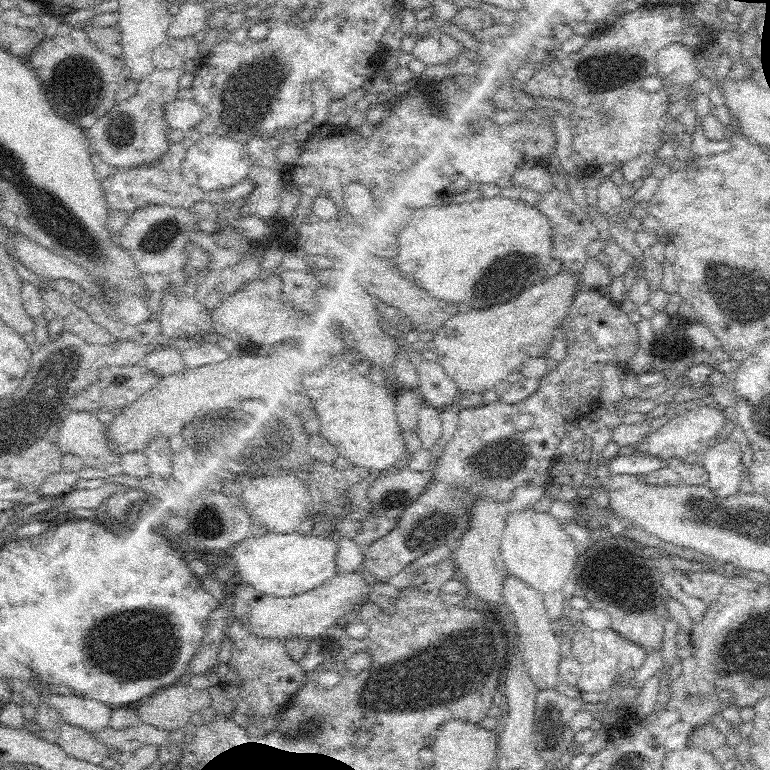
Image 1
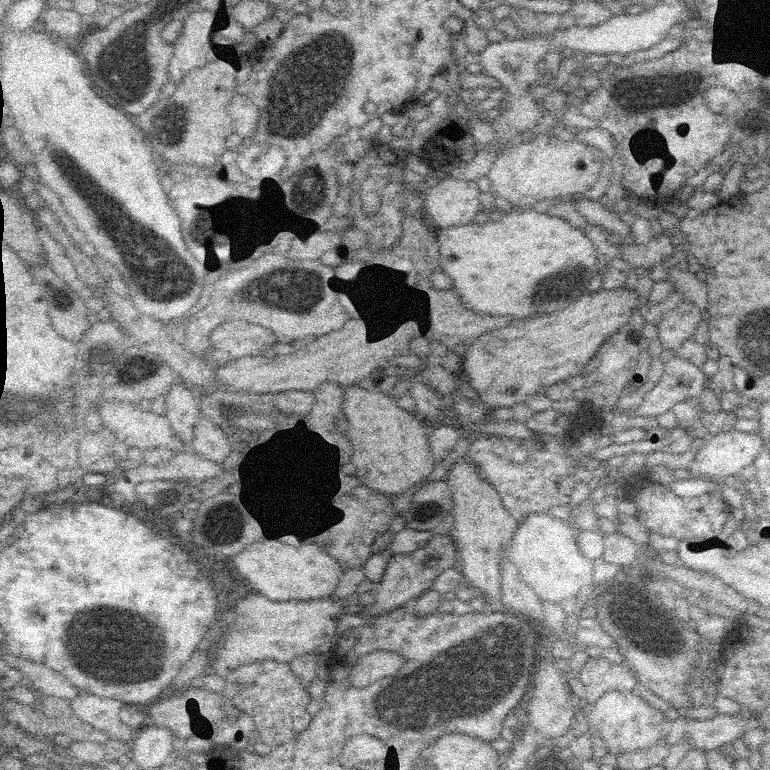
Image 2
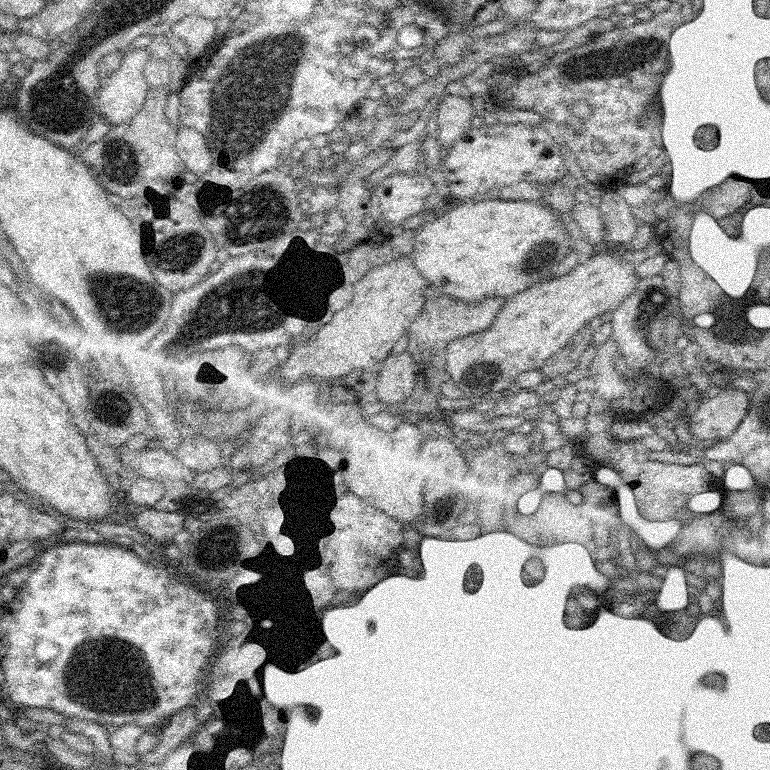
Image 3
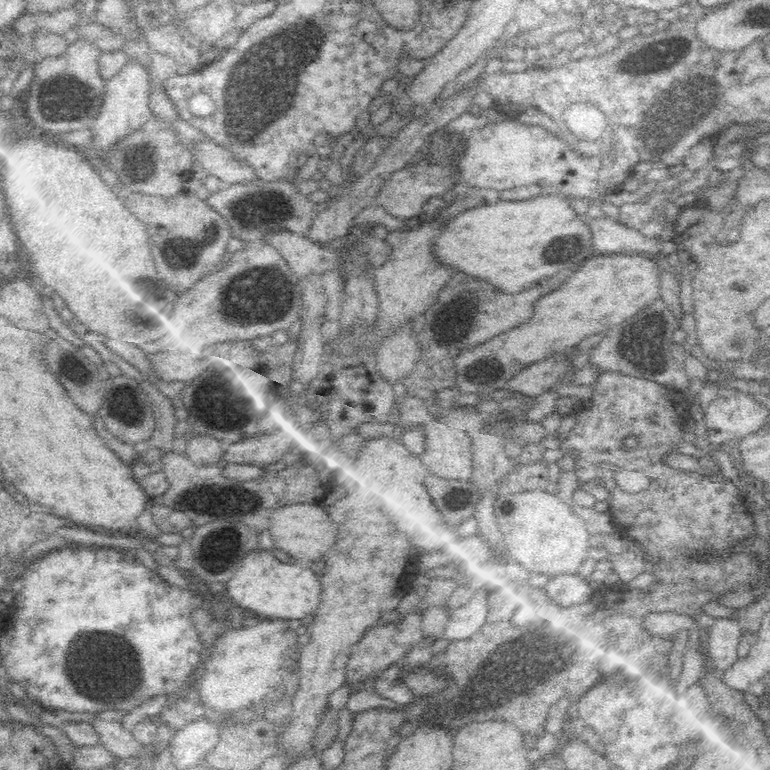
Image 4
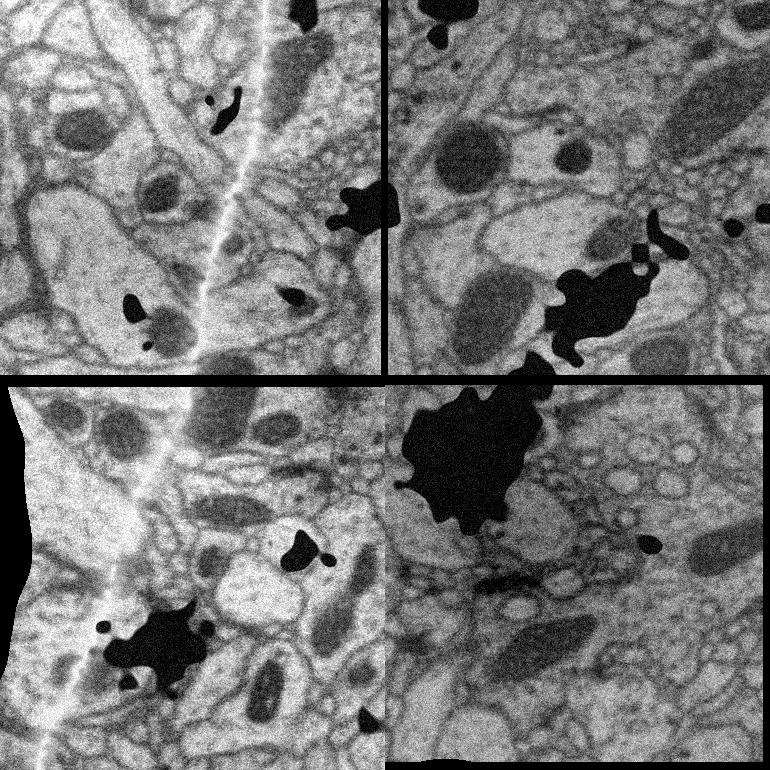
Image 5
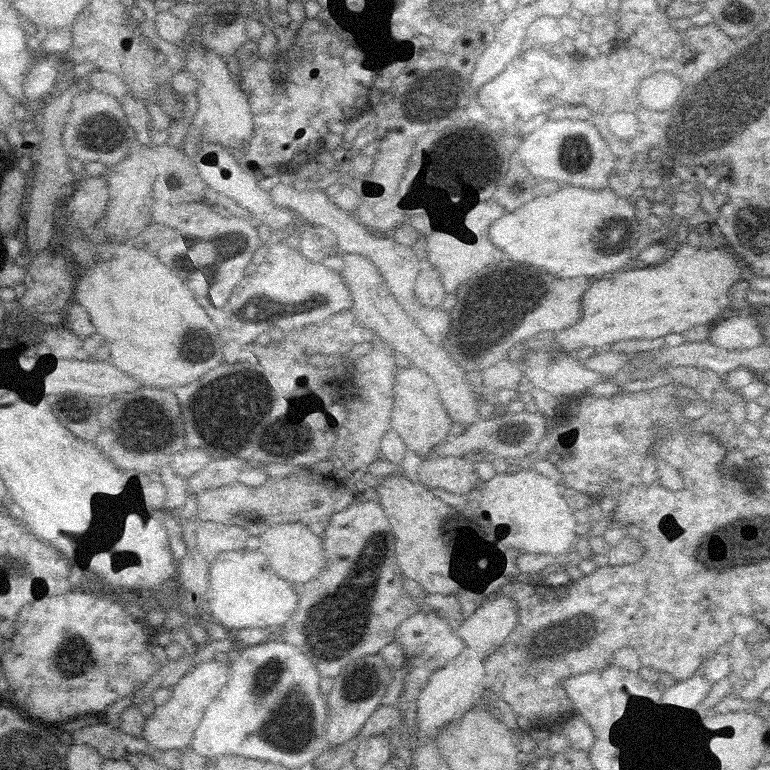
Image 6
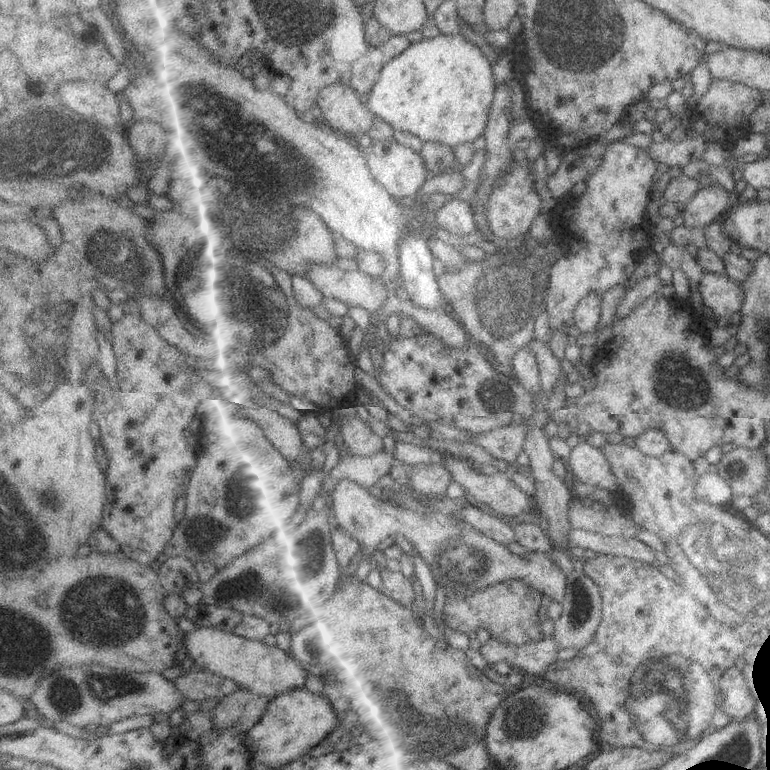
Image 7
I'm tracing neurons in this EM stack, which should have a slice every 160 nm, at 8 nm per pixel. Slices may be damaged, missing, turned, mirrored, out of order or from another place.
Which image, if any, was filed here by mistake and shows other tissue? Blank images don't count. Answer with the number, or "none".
7

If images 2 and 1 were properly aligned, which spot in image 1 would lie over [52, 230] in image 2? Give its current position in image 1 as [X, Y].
[13, 256]

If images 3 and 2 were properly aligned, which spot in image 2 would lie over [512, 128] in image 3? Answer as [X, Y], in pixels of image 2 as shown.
[571, 145]

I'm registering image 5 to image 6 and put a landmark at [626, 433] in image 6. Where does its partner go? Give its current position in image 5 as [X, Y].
[629, 437]

